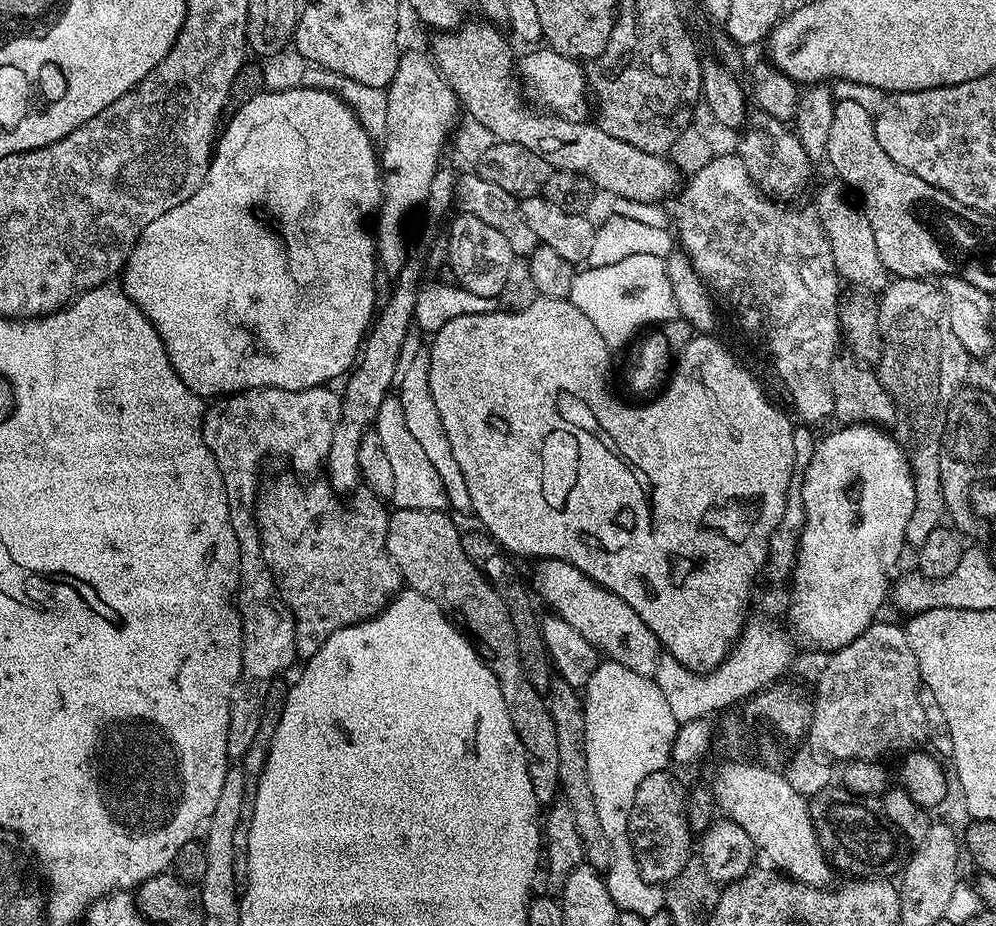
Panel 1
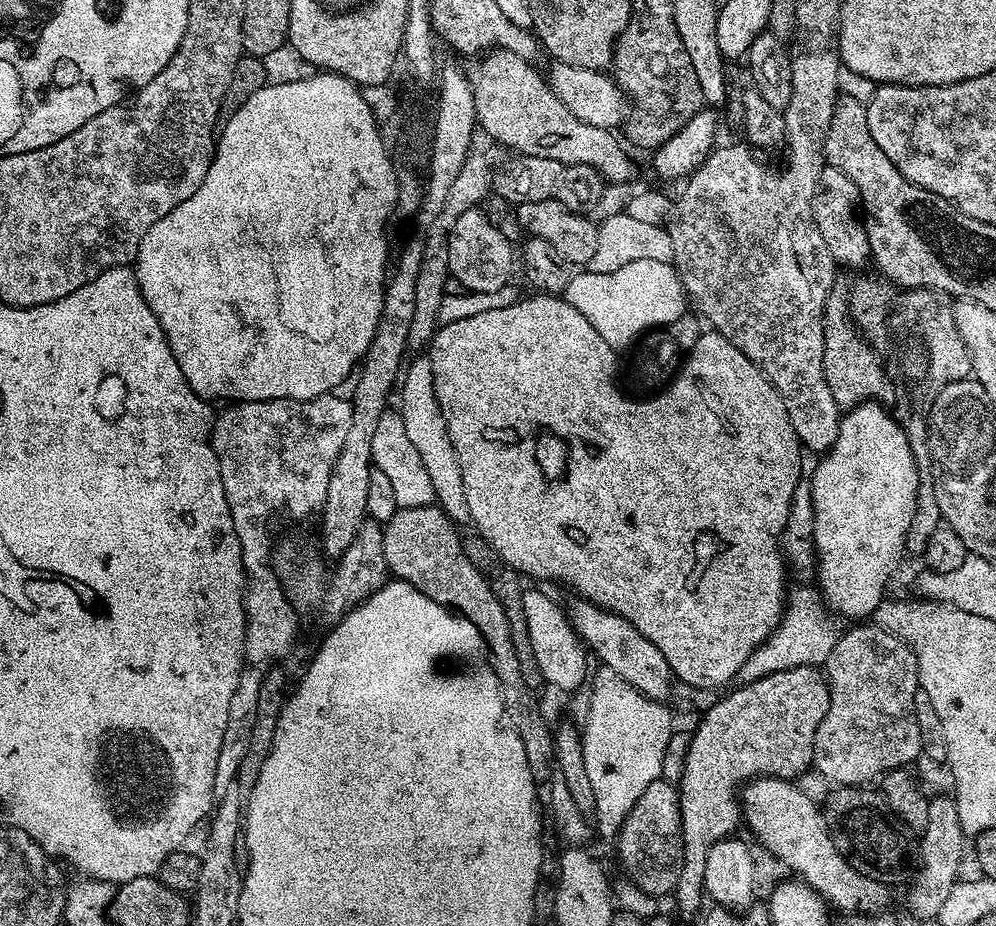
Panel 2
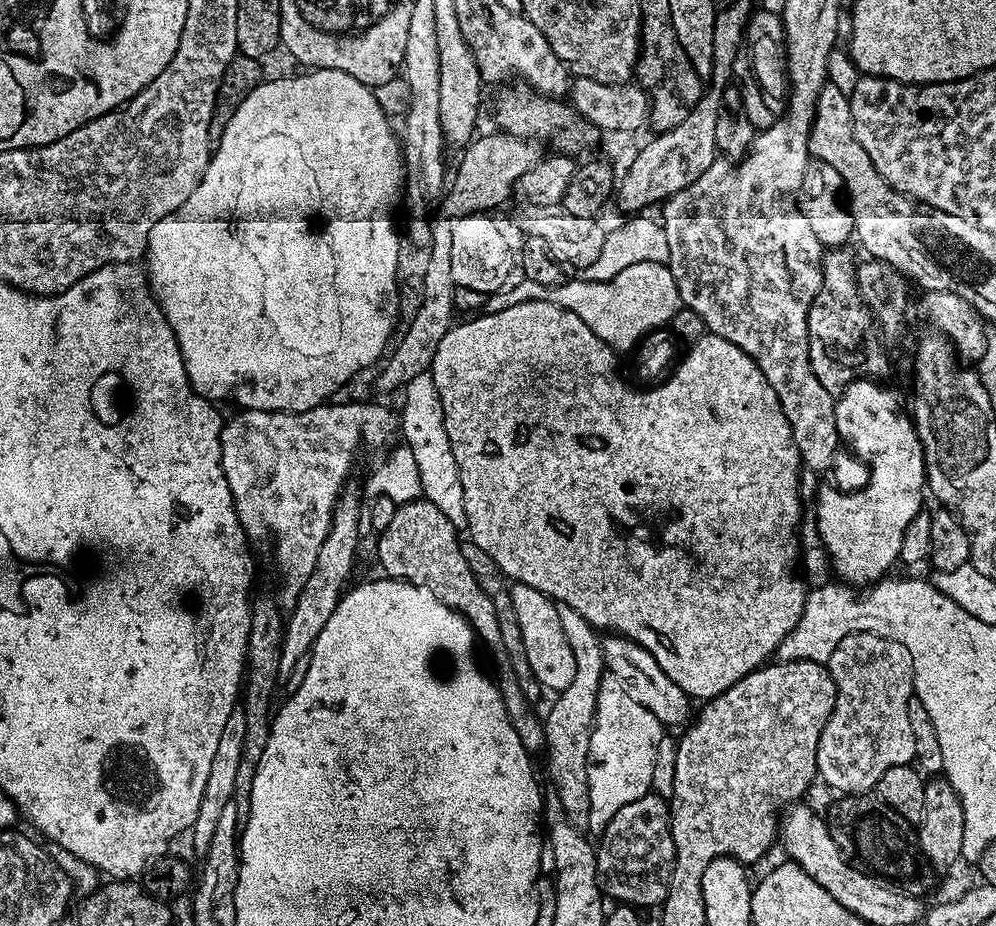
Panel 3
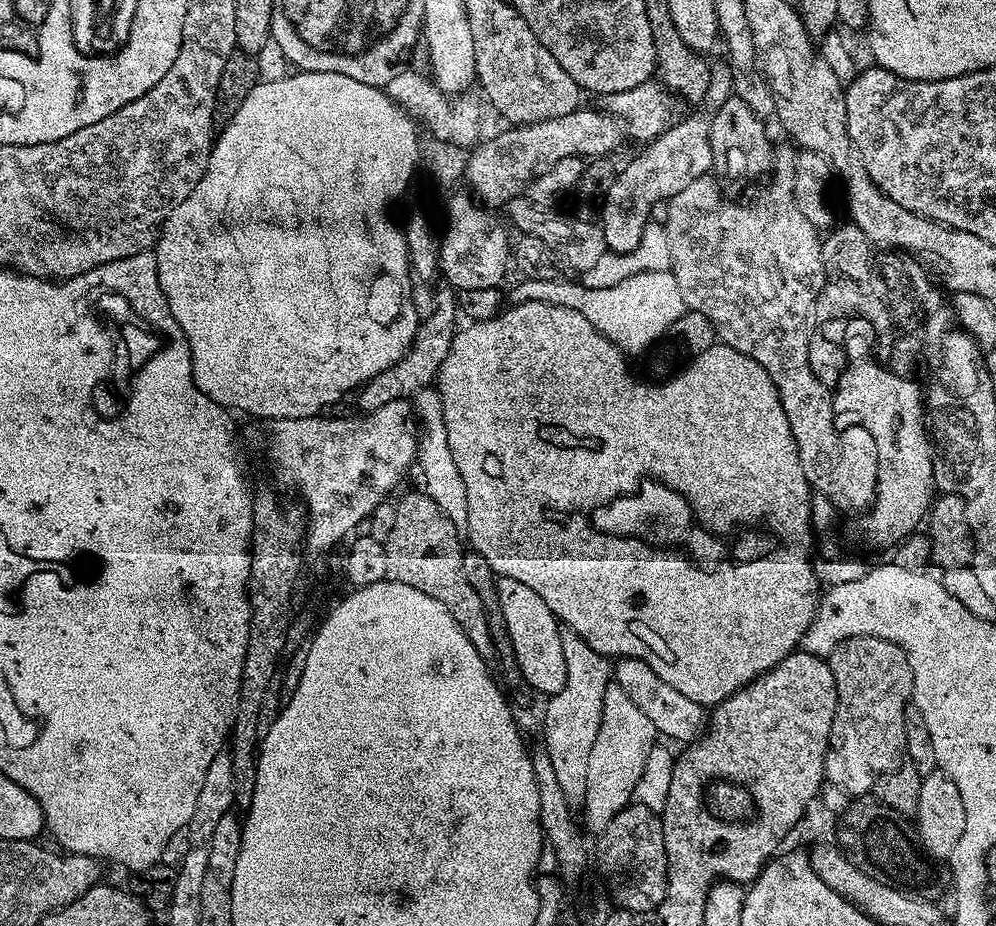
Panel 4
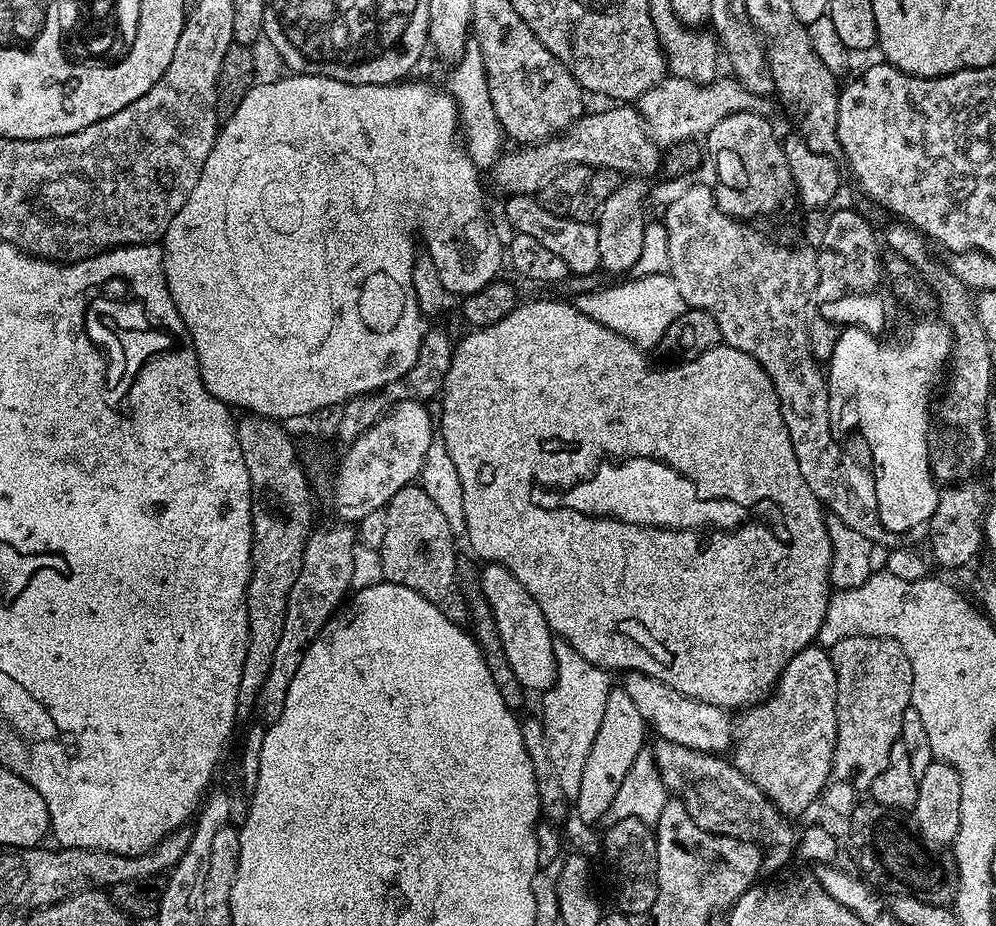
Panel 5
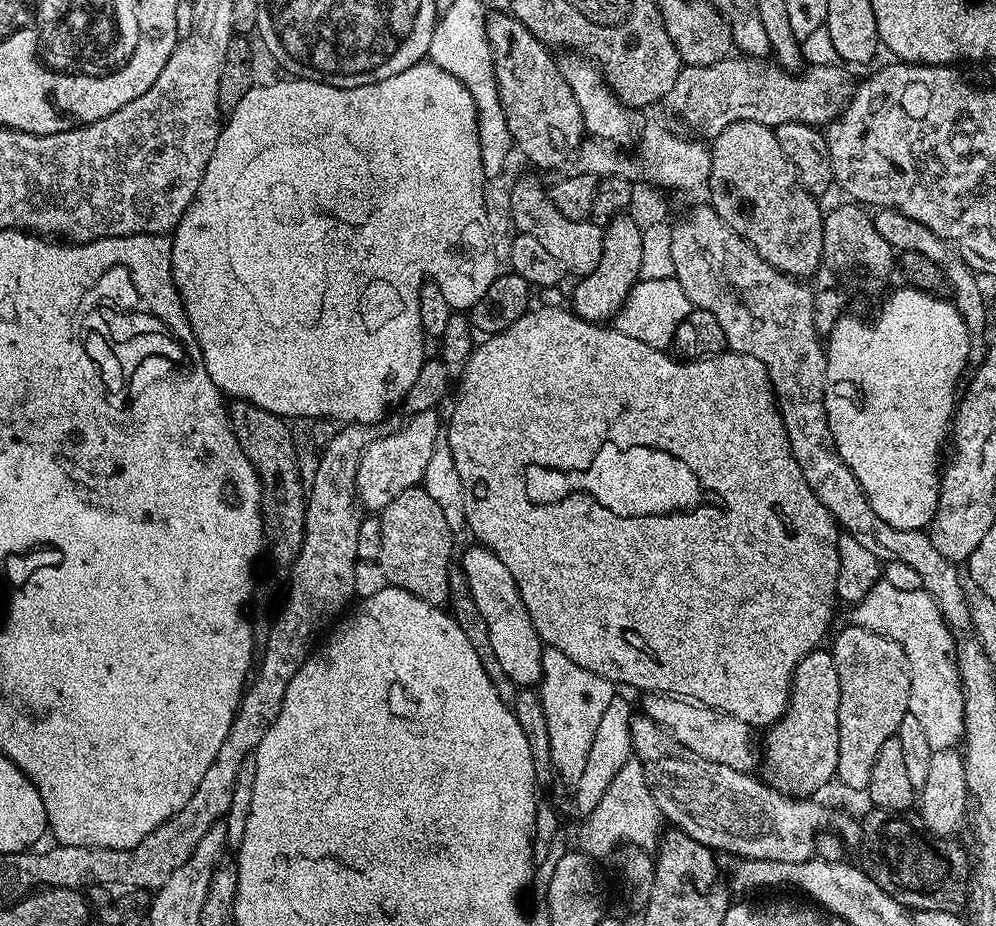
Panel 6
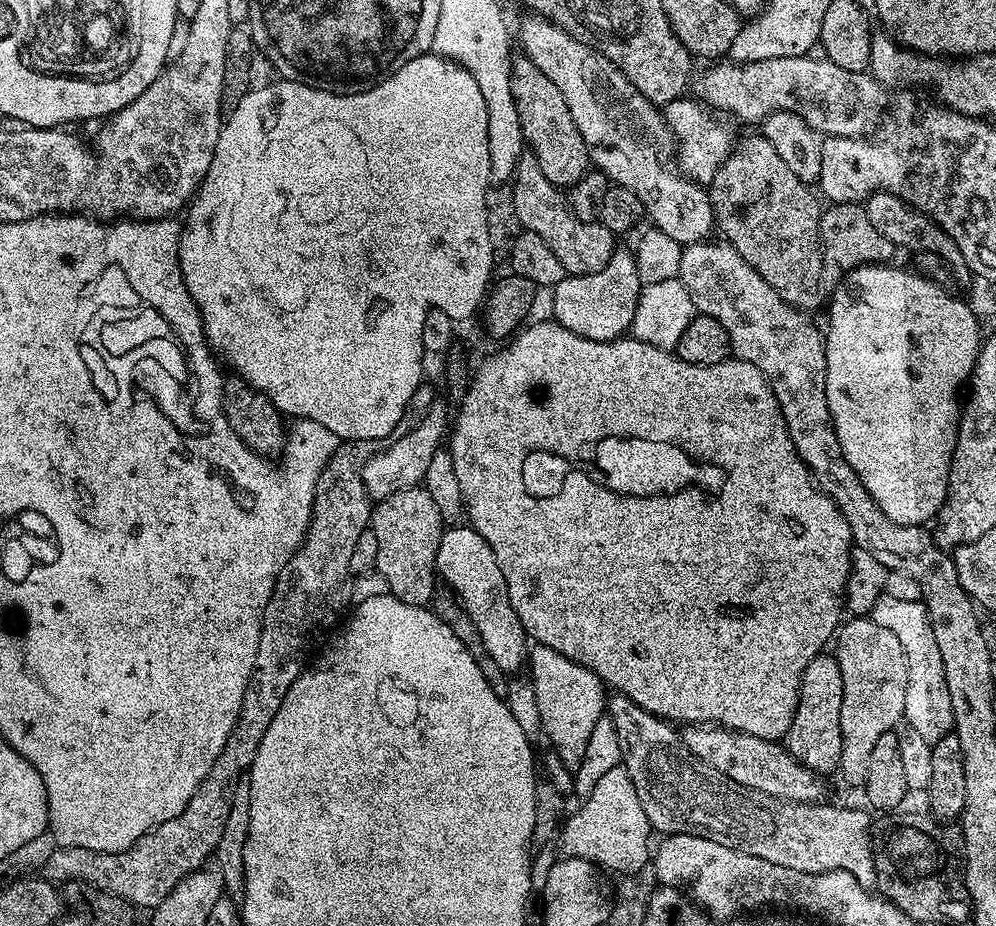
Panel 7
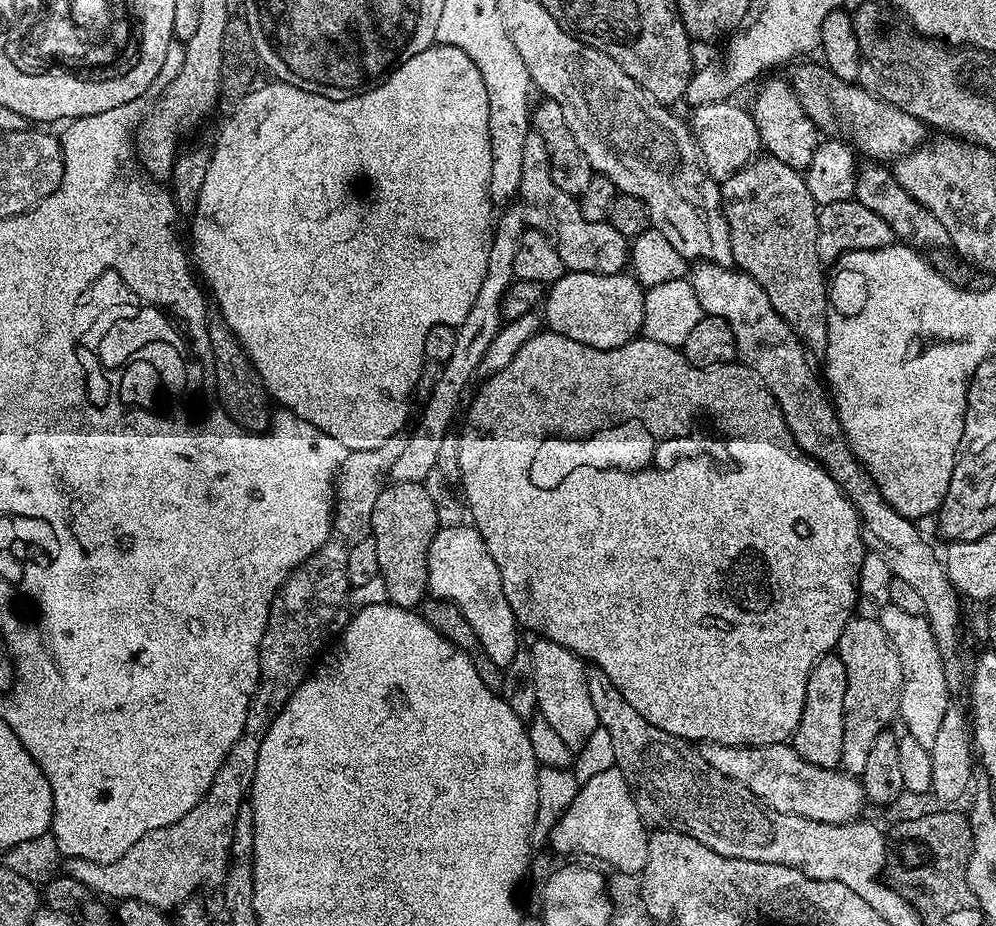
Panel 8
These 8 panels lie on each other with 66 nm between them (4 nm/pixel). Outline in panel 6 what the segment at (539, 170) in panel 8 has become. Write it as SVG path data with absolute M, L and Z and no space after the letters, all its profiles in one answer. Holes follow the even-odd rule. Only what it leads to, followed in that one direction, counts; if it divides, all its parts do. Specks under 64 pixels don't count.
M524 176L513 186L512 193L508 196L508 212L512 215L515 231L538 238L538 242L542 242L542 246L546 246L546 250L558 258L565 273L572 275L573 272L574 277L581 278L590 275L598 266L602 256L604 228L591 219L566 218L566 214L561 214L558 206L554 206L549 189L543 188L534 177Z

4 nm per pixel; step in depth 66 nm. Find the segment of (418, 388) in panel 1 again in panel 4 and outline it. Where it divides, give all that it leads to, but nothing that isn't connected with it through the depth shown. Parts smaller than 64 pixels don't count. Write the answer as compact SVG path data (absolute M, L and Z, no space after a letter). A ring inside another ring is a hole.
M435 386L418 390L414 397L414 415L418 425L416 438L416 463L420 468L419 487L436 503L438 510L454 522L454 530L461 538L468 535L468 507L466 506L466 486L462 474L458 474L458 465L454 463L454 454L450 454L450 438L446 438L446 422L442 414L442 398Z

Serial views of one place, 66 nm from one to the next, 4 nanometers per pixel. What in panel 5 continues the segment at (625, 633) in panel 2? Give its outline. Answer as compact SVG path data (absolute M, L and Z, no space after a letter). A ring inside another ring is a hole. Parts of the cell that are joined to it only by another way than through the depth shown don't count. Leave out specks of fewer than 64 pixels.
M629 672L623 677L622 687L626 694L630 694L630 699L634 701L634 707L638 714L642 714L645 725L652 728L661 740L669 740L678 746L686 746L695 752L706 752L709 754L724 754L731 749L734 739L734 720L725 709L714 706L710 702L702 702L658 682L658 678L650 678L641 672Z

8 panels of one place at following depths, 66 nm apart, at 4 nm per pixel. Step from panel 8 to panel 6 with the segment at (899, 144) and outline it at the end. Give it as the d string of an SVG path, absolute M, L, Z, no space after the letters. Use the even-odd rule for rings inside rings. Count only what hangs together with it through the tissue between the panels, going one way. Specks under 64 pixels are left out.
M729 58L722 62L714 62L710 66L684 66L681 67L678 74L678 82L674 82L674 90L670 90L670 94L666 97L666 104L672 107L672 112L681 120L684 124L689 124L692 128L697 128L699 135L704 138L713 138L719 135L720 132L726 130L731 123L734 122L758 122L762 126L776 129L778 126L782 126L786 122L802 122L803 124L810 124L813 126L827 126L844 111L844 108L848 105L848 99L851 98L854 91L854 80L848 77L849 69L844 66L808 66L800 71L792 71L787 68L781 68L772 62L753 62L748 58Z

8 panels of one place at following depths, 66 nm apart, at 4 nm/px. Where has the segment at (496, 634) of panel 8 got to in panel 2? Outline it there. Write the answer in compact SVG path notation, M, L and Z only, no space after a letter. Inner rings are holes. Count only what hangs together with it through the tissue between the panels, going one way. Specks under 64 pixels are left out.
M532 586L532 589L521 600L520 597L518 600L518 608L524 611L522 628L529 638L528 646L531 648L532 657L536 660L545 685L549 689L557 688L560 692L572 692L583 682L585 685L586 679L589 677L589 653L580 637L577 636L576 629L572 627L567 611L563 607L560 609L546 593L539 592L536 588L539 587Z

